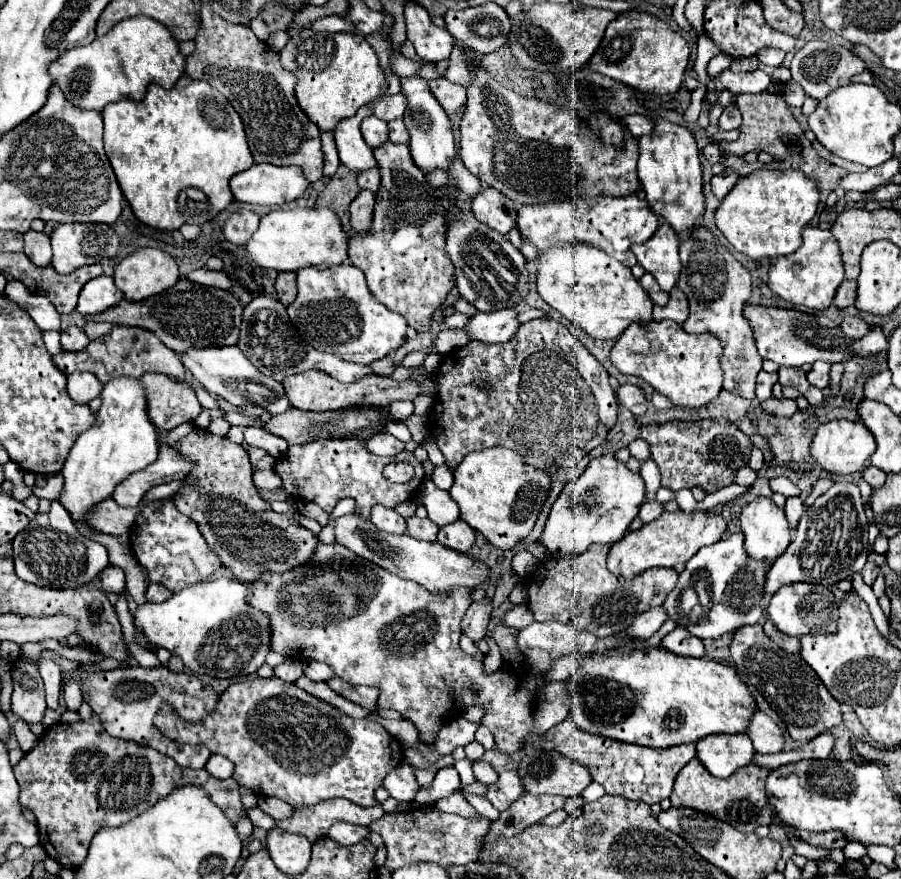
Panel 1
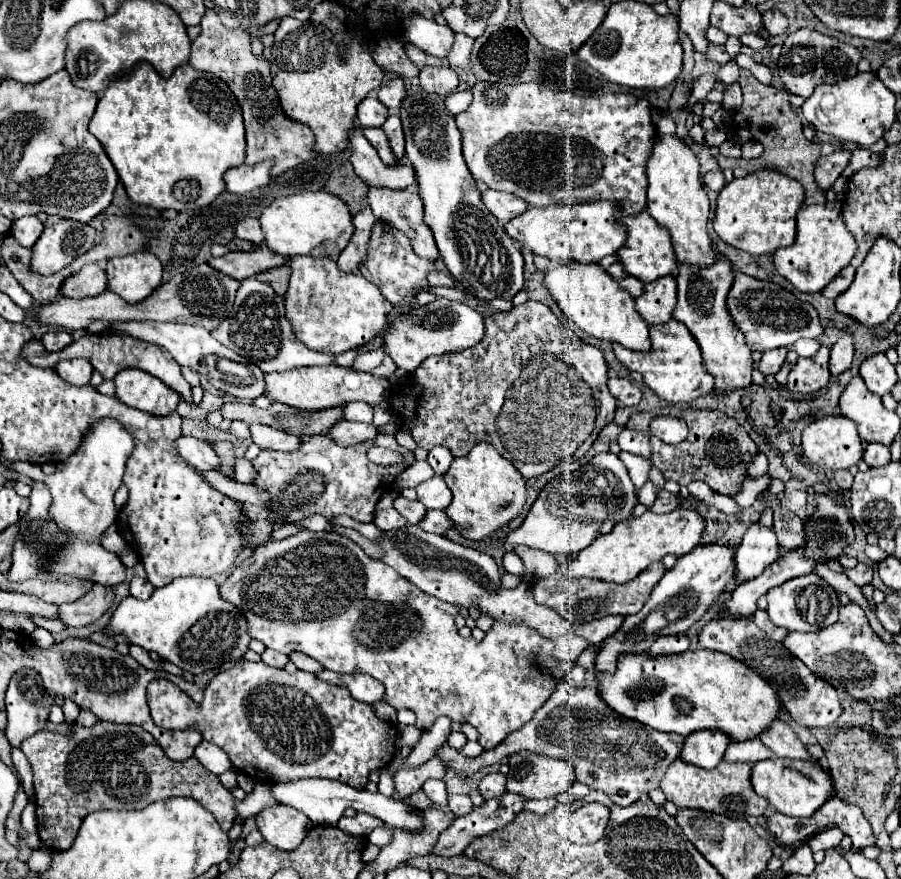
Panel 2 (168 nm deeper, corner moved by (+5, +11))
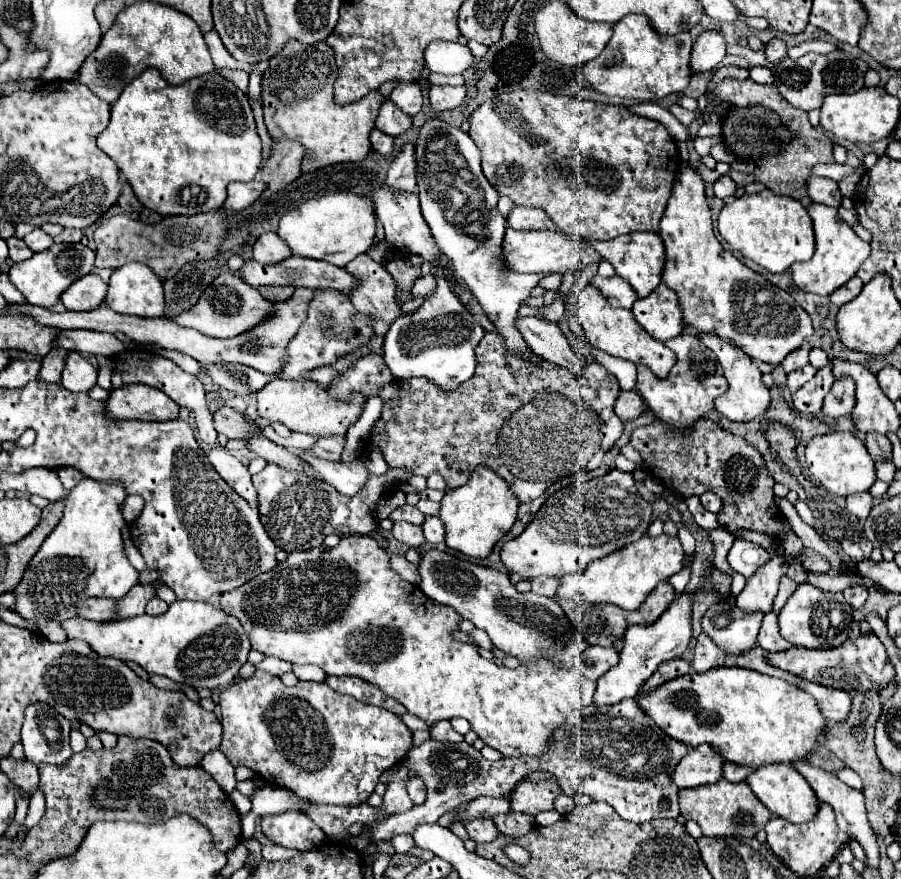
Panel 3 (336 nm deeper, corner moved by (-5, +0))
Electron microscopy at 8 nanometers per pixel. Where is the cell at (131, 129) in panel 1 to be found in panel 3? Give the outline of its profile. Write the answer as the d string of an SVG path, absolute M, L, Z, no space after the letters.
M146 69L144 73L140 73L130 85L124 87L122 95L118 97L118 101L112 105L112 115L110 115L110 125L100 133L98 137L98 147L108 155L112 157L112 161L118 165L120 173L128 179L128 183L132 185L138 201L150 209L150 211L156 211L160 215L198 215L198 213L204 213L204 211L212 211L212 209L220 209L222 203L226 201L226 185L230 181L252 181L254 175L258 173L260 169L260 161L262 161L262 145L260 145L260 137L256 133L256 123L254 123L254 115L252 115L252 109L250 109L250 103L246 99L246 95L228 79L224 79L220 73L212 71L212 73L206 73L202 77L194 77L192 81L186 81L178 87L166 83L160 73L156 69Z

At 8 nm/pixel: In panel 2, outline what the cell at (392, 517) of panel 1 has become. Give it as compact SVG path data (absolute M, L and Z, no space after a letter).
M388 508L388 510L378 510L374 514L374 524L380 528L380 530L392 530L392 528L402 528L406 526L406 520L394 510L394 508Z

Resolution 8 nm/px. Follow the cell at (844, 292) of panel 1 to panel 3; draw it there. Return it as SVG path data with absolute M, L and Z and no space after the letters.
M852 277L850 281L846 281L840 289L836 289L832 295L830 295L830 303L834 303L836 307L842 307L844 303L852 301L854 297L860 295L864 283L860 281L860 277Z

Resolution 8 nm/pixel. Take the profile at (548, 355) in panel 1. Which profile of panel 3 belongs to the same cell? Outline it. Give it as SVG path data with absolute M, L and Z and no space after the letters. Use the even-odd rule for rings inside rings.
M490 331L486 335L488 337L484 337L475 349L478 365L474 377L452 393L440 391L428 379L392 379L388 385L384 385L378 391L378 397L384 401L382 417L370 431L366 451L369 446L370 450L373 446L379 447L392 469L406 469L412 471L412 475L428 477L438 471L444 477L448 489L464 485L472 471L478 465L484 465L496 471L508 483L510 491L520 503L538 499L552 483L556 483L576 467L578 471L596 469L602 463L606 451L620 439L624 429L624 423L614 413L614 401L620 393L616 377L600 363L592 361L588 361L588 369L580 377L576 377L568 369L554 367L554 363L548 361L540 371L534 365L528 365L526 361L510 355L504 349L504 339L496 331ZM472 395L476 395L476 401L480 401L478 395L486 395L486 411L484 407L480 409L480 403L472 403ZM430 407L438 411L430 411ZM506 421L508 427L504 427ZM464 429L468 431L468 441L464 441Z

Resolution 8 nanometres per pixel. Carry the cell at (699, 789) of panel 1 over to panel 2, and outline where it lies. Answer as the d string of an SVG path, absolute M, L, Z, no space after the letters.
M680 758L670 764L666 776L662 778L660 790L666 794L666 800L674 802L678 808L698 808L706 812L716 812L730 818L760 818L768 806L768 800L758 796L750 784L752 764L746 762L720 762L714 770L694 768Z

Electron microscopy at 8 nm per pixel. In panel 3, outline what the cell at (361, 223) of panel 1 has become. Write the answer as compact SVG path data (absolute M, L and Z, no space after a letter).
M358 255L354 263L346 265L346 271L356 275L360 281L360 285L350 293L356 311L366 311L366 315L372 315L372 321L384 321L388 325L405 315L398 309L394 295L396 283L384 265L374 263L368 255Z

